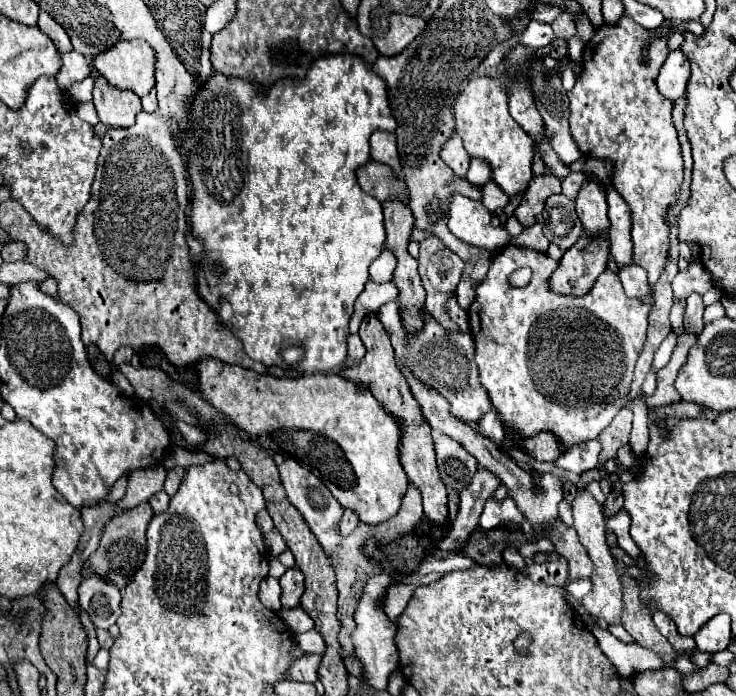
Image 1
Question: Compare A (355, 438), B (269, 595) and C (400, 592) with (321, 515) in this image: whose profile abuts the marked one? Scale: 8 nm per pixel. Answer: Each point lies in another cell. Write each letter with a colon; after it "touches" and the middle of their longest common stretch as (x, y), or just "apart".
A: touches (319, 479)
B: apart
C: apart

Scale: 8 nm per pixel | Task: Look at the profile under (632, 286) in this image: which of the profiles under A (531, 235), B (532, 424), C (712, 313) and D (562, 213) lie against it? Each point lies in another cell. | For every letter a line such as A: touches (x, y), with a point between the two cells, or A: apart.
A: apart
B: touches (628, 295)
C: apart
D: apart

